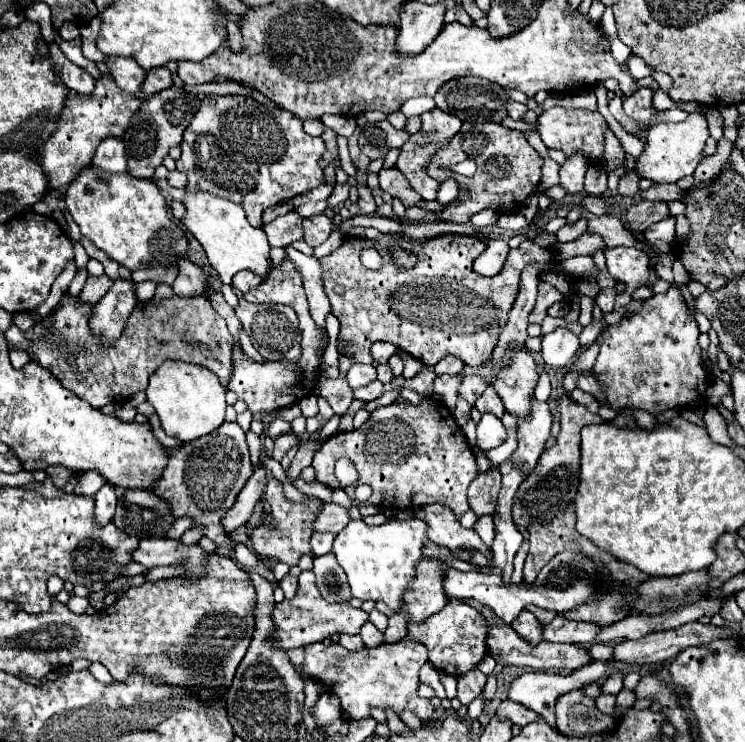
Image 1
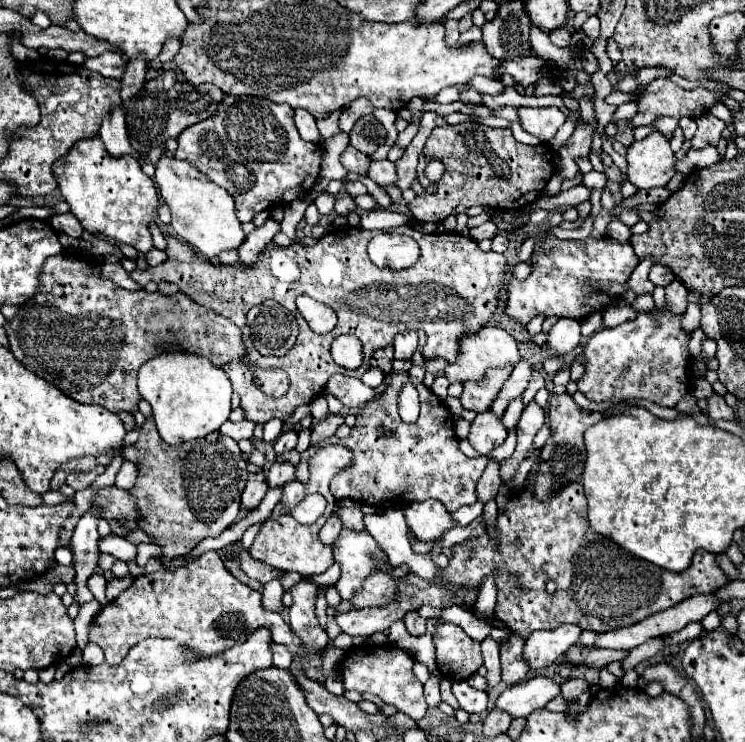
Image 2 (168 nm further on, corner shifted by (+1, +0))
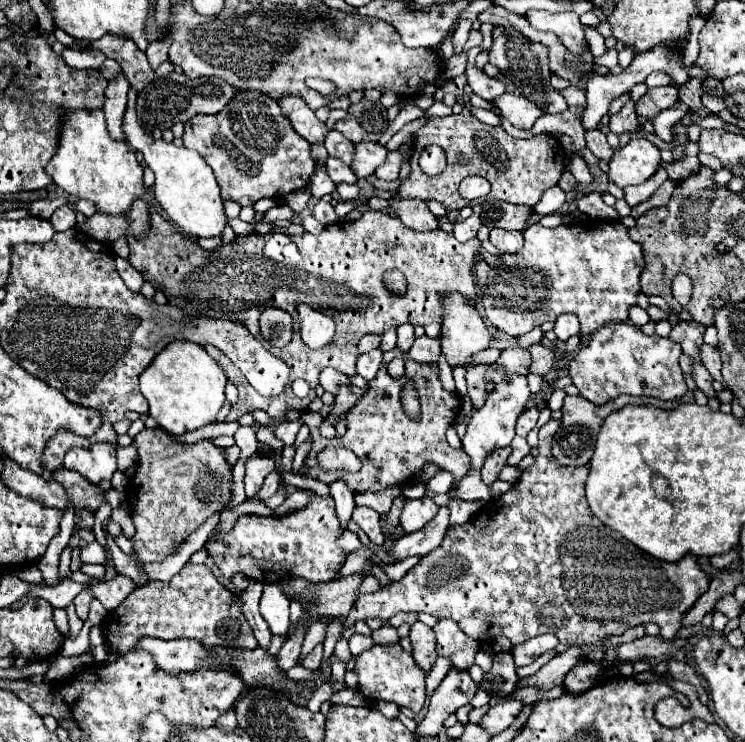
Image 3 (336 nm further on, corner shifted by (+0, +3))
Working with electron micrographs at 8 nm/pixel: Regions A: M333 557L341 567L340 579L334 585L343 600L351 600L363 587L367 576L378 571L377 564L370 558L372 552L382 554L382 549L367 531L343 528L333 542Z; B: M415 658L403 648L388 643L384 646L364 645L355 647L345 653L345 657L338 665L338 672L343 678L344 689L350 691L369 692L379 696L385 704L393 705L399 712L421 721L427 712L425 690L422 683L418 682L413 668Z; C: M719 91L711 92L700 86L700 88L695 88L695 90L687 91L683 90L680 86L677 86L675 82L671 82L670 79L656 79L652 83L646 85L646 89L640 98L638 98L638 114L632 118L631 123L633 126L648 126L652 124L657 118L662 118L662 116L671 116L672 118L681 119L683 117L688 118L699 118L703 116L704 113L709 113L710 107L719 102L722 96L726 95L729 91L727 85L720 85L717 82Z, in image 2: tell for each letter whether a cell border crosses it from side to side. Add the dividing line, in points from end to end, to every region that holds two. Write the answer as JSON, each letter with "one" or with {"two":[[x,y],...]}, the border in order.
{"A":"one","B":"one","C":"one"}

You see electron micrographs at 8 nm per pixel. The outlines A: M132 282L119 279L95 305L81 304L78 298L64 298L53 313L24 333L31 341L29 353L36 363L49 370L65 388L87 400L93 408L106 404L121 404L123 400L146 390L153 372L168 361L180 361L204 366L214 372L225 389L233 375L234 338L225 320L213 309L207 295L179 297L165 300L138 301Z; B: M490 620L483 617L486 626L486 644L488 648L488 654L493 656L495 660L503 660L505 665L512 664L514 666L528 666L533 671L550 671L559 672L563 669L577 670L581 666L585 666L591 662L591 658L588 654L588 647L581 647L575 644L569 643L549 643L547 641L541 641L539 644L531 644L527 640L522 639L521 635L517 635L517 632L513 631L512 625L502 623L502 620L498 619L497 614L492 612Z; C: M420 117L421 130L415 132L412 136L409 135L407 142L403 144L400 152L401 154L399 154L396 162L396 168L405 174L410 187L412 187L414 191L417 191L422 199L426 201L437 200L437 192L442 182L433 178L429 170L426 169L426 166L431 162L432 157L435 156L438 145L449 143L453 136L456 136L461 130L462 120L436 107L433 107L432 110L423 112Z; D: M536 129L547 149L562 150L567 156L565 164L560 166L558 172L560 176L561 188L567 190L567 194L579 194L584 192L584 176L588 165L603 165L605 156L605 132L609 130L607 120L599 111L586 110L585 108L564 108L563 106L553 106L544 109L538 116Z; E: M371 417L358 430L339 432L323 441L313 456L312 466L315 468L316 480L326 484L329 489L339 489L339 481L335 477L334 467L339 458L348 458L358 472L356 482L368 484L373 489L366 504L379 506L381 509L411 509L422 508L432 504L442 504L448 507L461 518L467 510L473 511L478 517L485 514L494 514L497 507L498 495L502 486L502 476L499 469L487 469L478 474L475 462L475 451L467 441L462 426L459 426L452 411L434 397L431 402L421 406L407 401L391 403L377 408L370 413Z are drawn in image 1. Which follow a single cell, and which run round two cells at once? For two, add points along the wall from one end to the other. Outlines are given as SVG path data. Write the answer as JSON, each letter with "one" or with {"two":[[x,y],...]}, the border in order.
{"A":{"two":[[138,301],[120,336],[108,348],[99,346],[90,336],[87,322],[92,305]]},"B":"one","C":"one","D":{"two":[[567,157],[574,152],[579,152],[588,164]]},"E":{"two":[[478,474],[470,482],[466,491],[467,503],[470,509]]}}

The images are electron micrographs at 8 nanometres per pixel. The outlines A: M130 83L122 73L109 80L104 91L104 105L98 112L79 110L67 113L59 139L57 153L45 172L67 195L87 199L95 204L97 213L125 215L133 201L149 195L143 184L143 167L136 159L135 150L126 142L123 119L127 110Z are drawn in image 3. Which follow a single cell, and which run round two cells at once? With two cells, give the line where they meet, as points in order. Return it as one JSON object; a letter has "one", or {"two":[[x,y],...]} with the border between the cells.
{"A":{"two":[[102,110],[108,134],[115,140],[125,142]]}}

